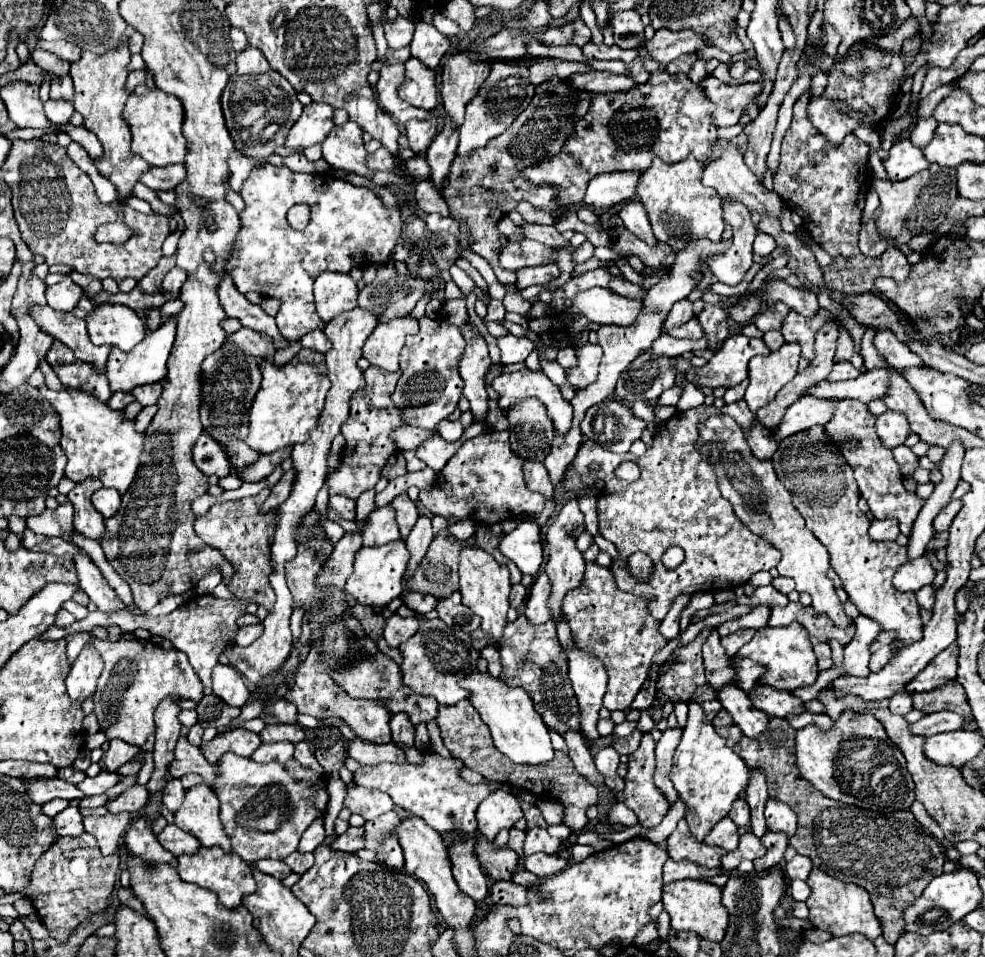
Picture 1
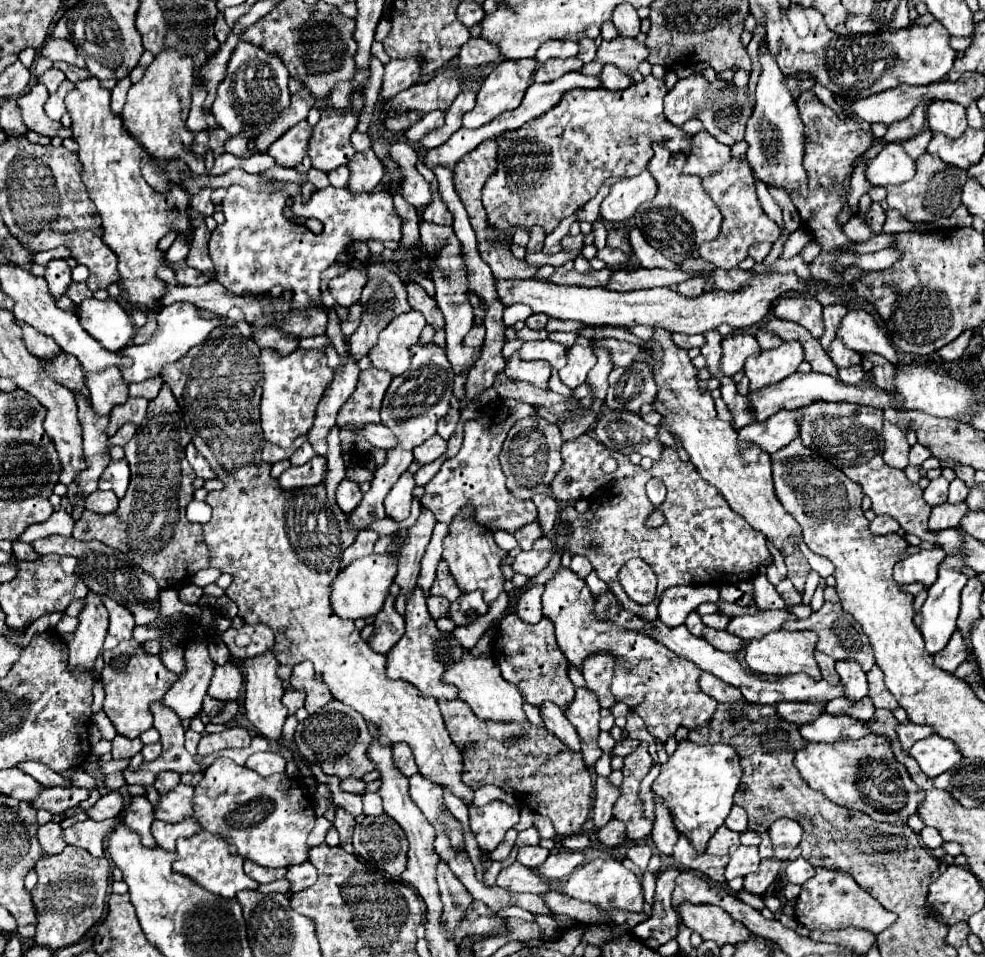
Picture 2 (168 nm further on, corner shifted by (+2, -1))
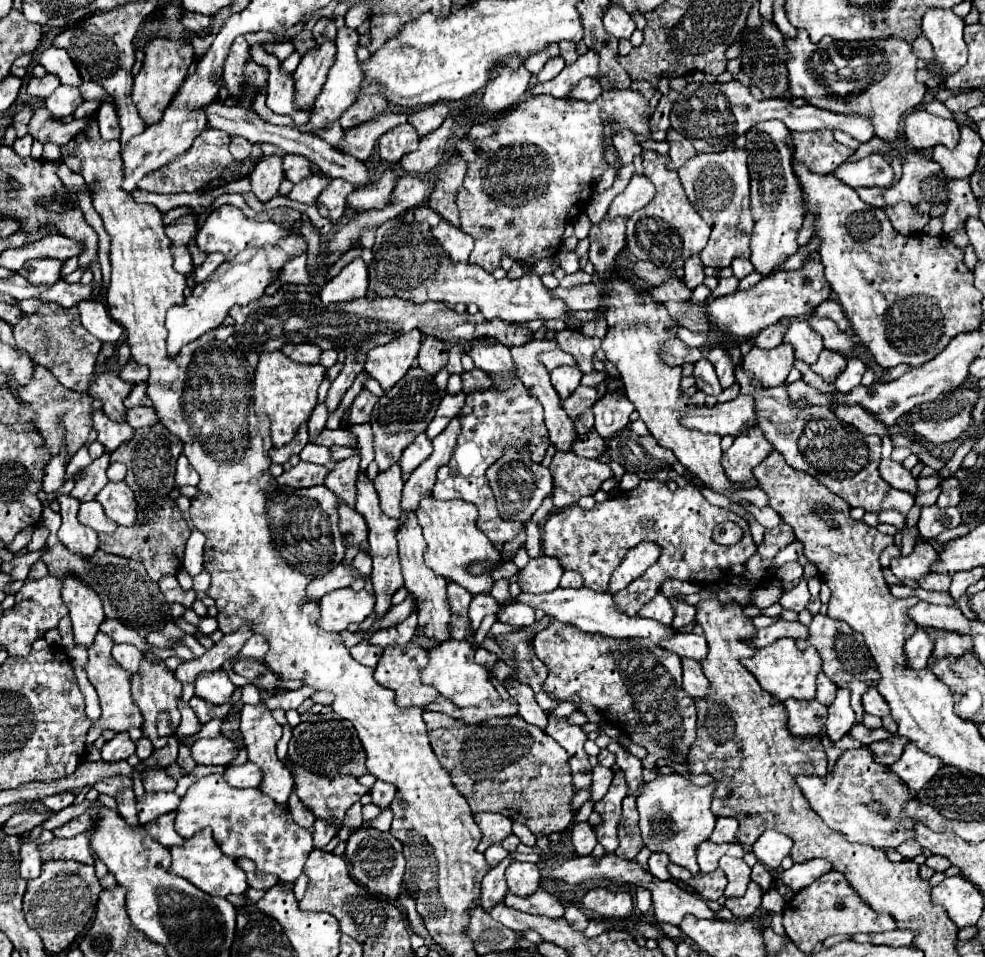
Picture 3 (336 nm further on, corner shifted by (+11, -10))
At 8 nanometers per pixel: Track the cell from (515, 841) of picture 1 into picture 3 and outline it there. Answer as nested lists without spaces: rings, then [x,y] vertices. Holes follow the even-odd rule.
[[[502,843],[488,847],[488,849],[486,849],[486,853],[484,853],[484,857],[486,857],[486,861],[488,861],[488,865],[490,865],[490,867],[498,865],[506,855],[508,855],[508,851],[502,847]]]

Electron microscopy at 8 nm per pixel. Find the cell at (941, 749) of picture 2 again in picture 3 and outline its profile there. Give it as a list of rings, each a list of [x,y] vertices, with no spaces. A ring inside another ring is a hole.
[[[908,743],[900,761],[890,765],[890,771],[894,771],[910,791],[918,793],[938,773],[938,769],[942,769],[942,765],[942,759],[924,753],[914,743]]]

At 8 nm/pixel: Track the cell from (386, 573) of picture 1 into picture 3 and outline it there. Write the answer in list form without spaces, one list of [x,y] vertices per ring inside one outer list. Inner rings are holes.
[[[344,587],[344,589],[336,589],[334,593],[328,593],[326,597],[320,599],[320,627],[326,629],[326,631],[336,631],[336,633],[342,633],[344,629],[348,629],[350,625],[360,625],[372,611],[374,611],[374,593],[366,591],[366,589],[360,589],[360,591],[354,591],[350,587]]]

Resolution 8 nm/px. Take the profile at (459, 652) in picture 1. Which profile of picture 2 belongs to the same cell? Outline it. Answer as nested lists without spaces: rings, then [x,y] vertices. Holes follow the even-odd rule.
[[[419,586],[413,590],[413,594],[407,600],[405,626],[407,626],[407,632],[395,644],[395,648],[391,648],[391,652],[387,654],[387,676],[391,680],[405,680],[405,682],[413,684],[425,698],[455,700],[457,688],[453,684],[441,682],[441,676],[447,670],[447,666],[451,666],[455,660],[459,660],[459,656],[463,654],[463,648],[457,642],[457,638],[453,638],[449,632],[441,632],[435,626],[435,620],[431,620],[431,614],[427,612],[425,596]]]

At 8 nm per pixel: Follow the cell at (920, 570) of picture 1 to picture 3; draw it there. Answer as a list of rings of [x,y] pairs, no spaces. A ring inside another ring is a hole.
[[[920,543],[920,545],[914,547],[912,555],[892,559],[890,569],[900,581],[904,581],[904,579],[920,579],[920,577],[930,575],[930,569],[932,569],[934,561],[938,561],[938,553],[932,549],[932,545]]]

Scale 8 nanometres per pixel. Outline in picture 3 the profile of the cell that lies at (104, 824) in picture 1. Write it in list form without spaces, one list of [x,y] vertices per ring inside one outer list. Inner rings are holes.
[[[80,833],[72,839],[54,839],[38,847],[42,861],[50,859],[72,859],[78,863],[94,863],[90,849],[90,833]]]

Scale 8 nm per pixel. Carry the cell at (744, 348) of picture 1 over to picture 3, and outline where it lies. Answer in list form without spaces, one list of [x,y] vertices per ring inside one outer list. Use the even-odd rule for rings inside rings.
[[[716,345],[716,347],[712,347],[712,349],[706,353],[706,357],[708,357],[708,361],[714,365],[716,375],[718,375],[718,379],[720,379],[720,385],[722,385],[724,389],[730,387],[736,379],[734,379],[734,361],[732,361],[732,357],[728,355],[728,351],[726,351],[724,347]]]

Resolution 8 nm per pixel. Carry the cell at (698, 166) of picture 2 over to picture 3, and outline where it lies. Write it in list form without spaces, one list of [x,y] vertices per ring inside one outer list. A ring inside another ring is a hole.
[[[674,129],[668,131],[666,141],[670,143],[670,153],[668,153],[668,157],[670,157],[670,169],[674,169],[674,171],[678,171],[690,157],[694,157],[694,155],[698,153],[698,151],[694,149],[694,145],[692,145],[686,137],[682,137],[680,133],[676,133]]]

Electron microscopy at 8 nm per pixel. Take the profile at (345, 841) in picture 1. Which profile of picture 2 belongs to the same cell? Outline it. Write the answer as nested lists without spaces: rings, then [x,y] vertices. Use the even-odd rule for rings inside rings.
[[[337,808],[337,814],[335,814],[335,820],[333,820],[333,826],[337,828],[341,840],[345,840],[345,838],[353,836],[353,830],[355,830],[357,824],[355,824],[355,818],[353,818],[349,812],[345,812],[343,808]]]

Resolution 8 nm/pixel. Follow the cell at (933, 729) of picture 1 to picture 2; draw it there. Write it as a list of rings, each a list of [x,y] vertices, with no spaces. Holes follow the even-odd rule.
[[[899,724],[897,726],[897,736],[899,736],[899,742],[905,750],[909,750],[917,740],[923,740],[927,736],[931,736],[931,728],[927,726],[917,726],[917,724]]]

